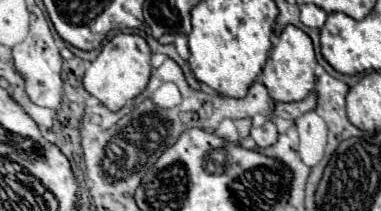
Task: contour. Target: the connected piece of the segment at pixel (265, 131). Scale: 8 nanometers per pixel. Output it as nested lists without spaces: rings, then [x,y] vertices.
[[[266,122],[264,126],[260,128],[252,128],[250,130],[250,136],[254,138],[254,142],[264,148],[264,146],[272,146],[272,142],[276,142],[278,138],[278,130],[276,130],[276,124],[274,122]]]

